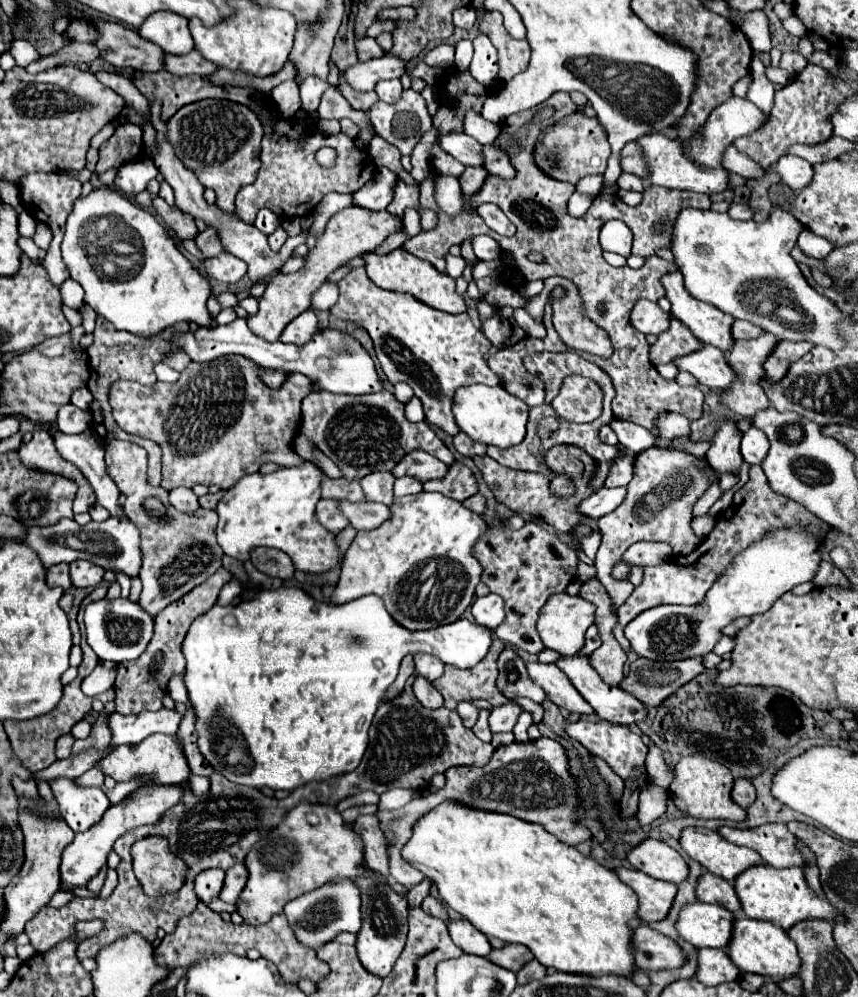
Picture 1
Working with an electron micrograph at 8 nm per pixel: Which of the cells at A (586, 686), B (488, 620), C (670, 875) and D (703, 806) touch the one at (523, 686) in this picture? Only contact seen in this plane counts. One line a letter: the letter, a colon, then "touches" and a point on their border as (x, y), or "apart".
A: apart
B: apart
C: apart
D: apart

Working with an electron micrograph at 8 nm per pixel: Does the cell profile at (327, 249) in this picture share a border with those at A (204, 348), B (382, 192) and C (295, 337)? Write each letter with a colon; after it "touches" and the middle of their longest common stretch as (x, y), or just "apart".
A: touches (258, 335)
B: touches (368, 209)
C: touches (292, 320)

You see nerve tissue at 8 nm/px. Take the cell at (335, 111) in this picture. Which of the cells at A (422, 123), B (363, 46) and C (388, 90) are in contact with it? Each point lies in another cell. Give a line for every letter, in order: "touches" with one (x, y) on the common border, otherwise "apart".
A: touches (368, 118)
B: apart
C: apart

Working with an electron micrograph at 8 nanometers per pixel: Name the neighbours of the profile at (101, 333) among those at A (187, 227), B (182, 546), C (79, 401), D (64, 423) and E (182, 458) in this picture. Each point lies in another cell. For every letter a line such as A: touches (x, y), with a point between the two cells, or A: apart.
A: apart
B: touches (130, 442)
C: touches (92, 397)
D: touches (91, 418)
E: touches (132, 433)

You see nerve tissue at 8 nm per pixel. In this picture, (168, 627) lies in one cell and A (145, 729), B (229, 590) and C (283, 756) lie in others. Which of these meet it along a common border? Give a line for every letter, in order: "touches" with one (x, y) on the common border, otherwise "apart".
A: touches (139, 712)
B: touches (220, 590)
C: touches (186, 635)

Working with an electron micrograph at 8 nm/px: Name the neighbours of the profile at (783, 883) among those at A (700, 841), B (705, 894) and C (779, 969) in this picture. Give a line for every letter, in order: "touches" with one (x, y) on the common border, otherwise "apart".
A: touches (748, 869)
B: touches (738, 897)
C: touches (765, 921)

